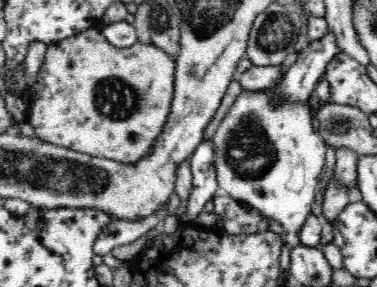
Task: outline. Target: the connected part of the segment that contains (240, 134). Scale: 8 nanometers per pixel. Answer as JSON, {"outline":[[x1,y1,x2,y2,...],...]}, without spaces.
{"outline":[[277,84,259,91,241,91,235,103,229,107,227,115,223,117,223,121,219,123,211,140,215,144,215,168,220,194,254,207,263,216,281,224,287,232,287,235,283,235,284,241,291,249,300,244,301,229,307,217,312,215,311,205,314,203,315,195,319,193,318,183,326,168,325,155,328,147,314,129,314,120,311,119,314,109,307,101,278,105,274,97,274,87]]}

